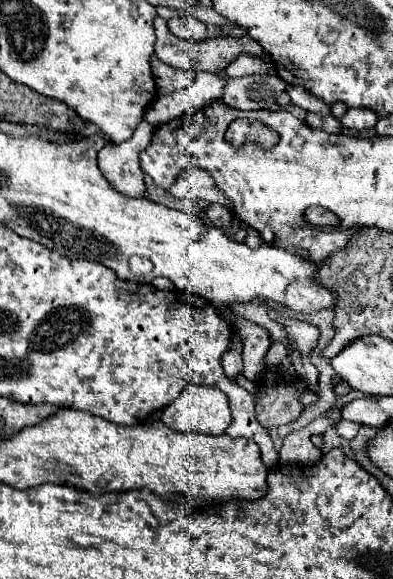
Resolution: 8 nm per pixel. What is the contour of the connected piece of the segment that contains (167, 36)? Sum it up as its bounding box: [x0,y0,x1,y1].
[155,17,265,73]

